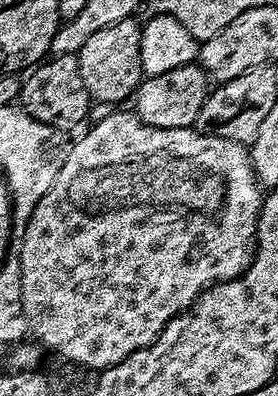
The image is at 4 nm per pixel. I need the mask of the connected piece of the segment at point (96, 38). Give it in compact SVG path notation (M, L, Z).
M137 19L121 20L112 22L112 26L104 26L92 34L82 49L76 53L80 62L80 78L84 78L84 86L90 91L91 97L95 101L107 106L118 106L121 100L129 101L138 85L144 79L142 71L142 24Z

